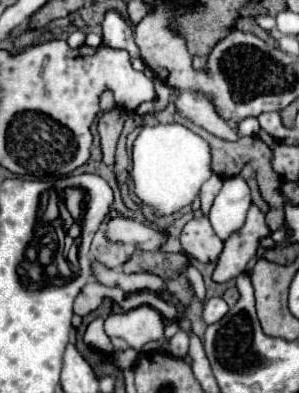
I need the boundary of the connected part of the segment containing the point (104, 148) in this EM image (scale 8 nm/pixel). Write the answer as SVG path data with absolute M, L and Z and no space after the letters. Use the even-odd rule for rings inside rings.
M113 107L111 111L103 113L99 119L99 137L101 137L101 153L103 153L103 163L113 167L113 153L117 145L117 137L121 135L123 123L127 119L127 111L123 107Z

